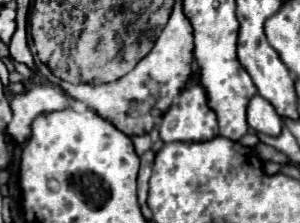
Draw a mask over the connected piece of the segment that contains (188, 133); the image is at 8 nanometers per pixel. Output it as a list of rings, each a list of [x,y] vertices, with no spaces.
[[[200,70],[194,72],[196,82],[190,84],[168,108],[160,122],[160,138],[164,142],[190,140],[202,142],[218,136],[218,120],[216,112],[208,106],[208,94],[200,86],[198,76]]]

